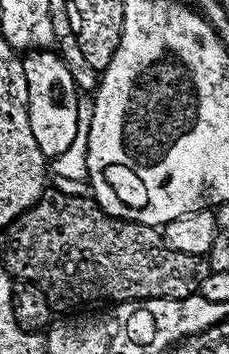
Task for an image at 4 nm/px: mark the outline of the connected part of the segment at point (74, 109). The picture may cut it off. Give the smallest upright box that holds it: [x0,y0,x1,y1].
[23,51,79,158]

